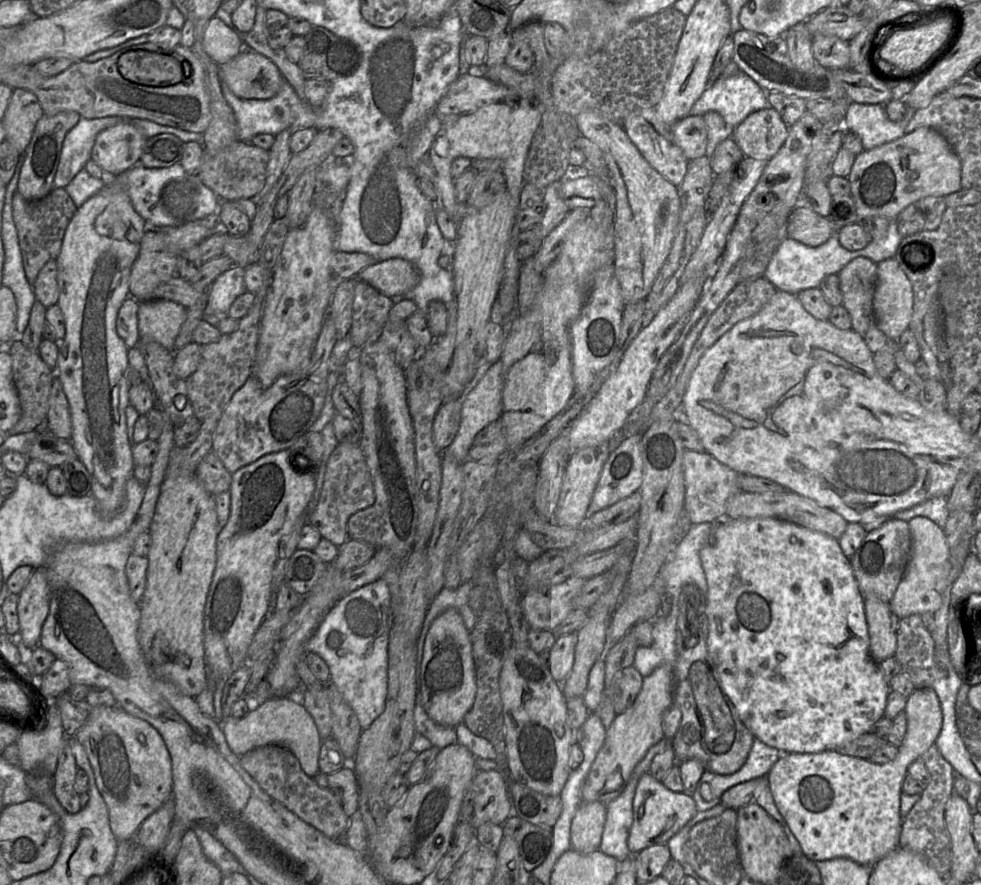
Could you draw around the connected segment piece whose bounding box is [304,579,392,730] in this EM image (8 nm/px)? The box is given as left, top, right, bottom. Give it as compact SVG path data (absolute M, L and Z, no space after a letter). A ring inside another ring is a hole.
M379 579L340 598L304 646L306 653L314 652L326 662L330 670L330 683L353 709L362 730L368 729L385 710L388 693L388 643L391 627L391 593L387 583Z

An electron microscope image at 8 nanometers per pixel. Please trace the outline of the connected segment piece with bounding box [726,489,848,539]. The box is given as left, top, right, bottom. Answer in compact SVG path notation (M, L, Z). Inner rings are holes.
M787 489L764 493L739 491L729 499L726 509L727 519L736 520L759 517L771 517L792 522L810 530L825 533L835 539L841 537L848 525L847 520L834 510L822 507L813 499Z

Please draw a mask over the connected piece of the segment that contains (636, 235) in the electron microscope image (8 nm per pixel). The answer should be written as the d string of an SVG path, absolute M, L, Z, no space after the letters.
M596 110L581 112L576 121L582 135L601 149L615 189L614 269L624 304L644 301L673 244L679 223L679 188L643 158L621 125Z

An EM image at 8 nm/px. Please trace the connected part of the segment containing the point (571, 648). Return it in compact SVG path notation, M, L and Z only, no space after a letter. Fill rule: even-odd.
M577 633L559 637L550 650L551 664L549 670L560 685L567 680L572 671L577 640Z

